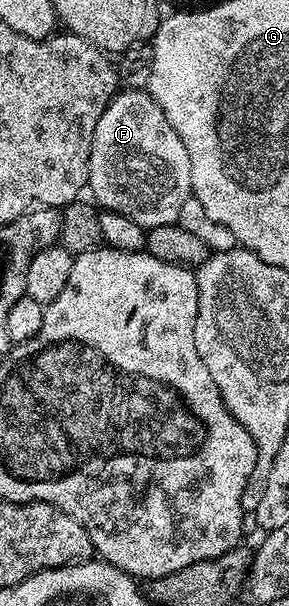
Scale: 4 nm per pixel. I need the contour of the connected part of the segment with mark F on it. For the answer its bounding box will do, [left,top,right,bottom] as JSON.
[87,89,193,231]

